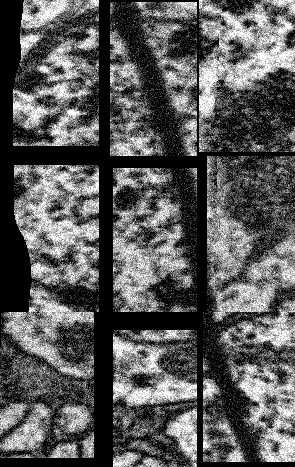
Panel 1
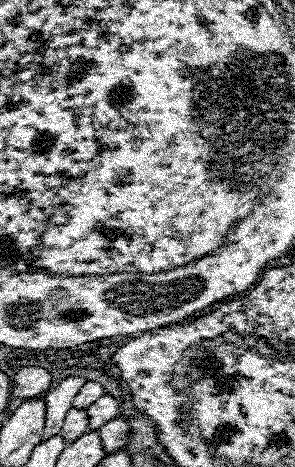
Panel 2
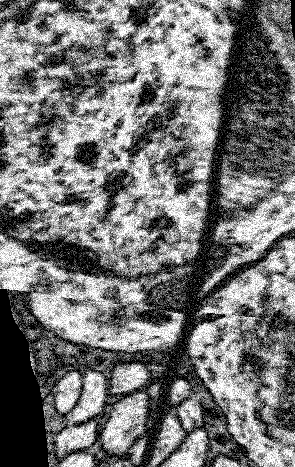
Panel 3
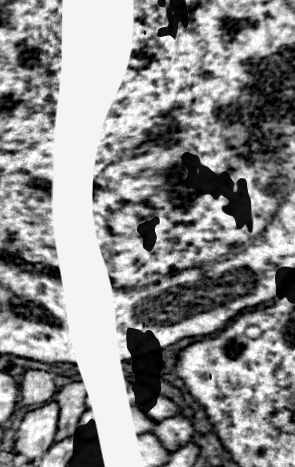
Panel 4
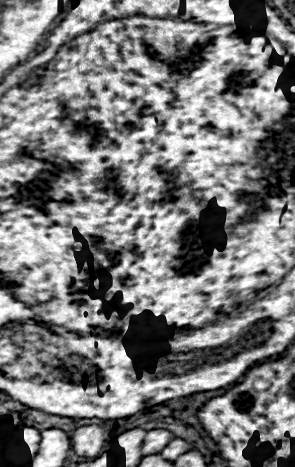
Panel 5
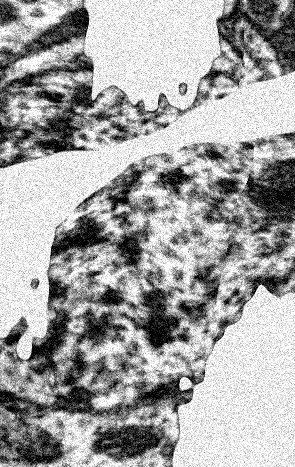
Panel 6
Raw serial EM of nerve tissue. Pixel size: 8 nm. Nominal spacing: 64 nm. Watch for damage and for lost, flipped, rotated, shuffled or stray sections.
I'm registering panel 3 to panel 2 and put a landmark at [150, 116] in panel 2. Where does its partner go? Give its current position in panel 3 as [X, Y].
[175, 104]

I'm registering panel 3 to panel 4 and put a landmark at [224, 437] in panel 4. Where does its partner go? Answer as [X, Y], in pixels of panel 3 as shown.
[236, 420]

